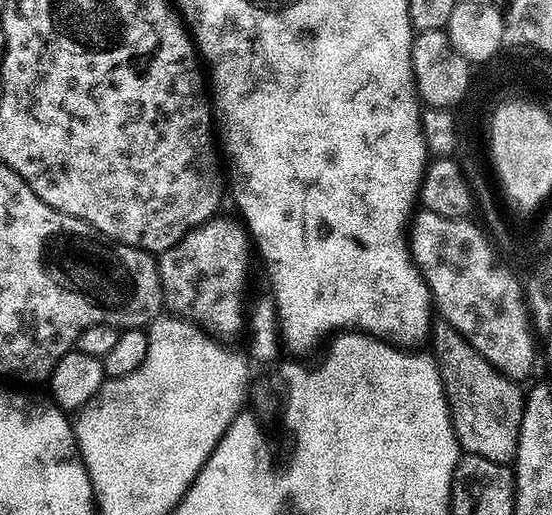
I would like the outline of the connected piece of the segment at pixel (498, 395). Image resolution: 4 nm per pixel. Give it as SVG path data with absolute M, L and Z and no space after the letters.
M443 320L435 323L430 335L431 346L444 381L444 392L448 395L452 431L456 433L461 451L503 466L515 463L526 405L521 387L495 370L454 327Z

